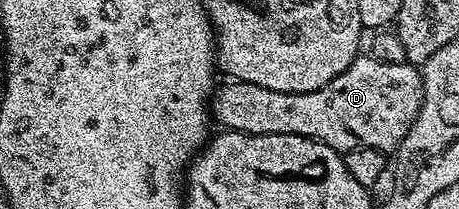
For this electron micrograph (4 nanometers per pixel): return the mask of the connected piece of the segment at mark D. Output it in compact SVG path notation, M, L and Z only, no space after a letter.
M357 57L345 71L334 77L334 81L330 81L330 85L322 85L322 89L314 89L310 93L282 93L266 89L262 85L250 85L239 81L229 82L229 87L217 86L210 100L211 118L215 122L217 119L221 123L219 125L221 128L230 131L241 131L251 135L270 133L301 135L307 139L317 139L341 153L357 150L359 147L383 153L395 152L420 112L424 100L422 77L420 71L407 61L383 63L376 58Z

